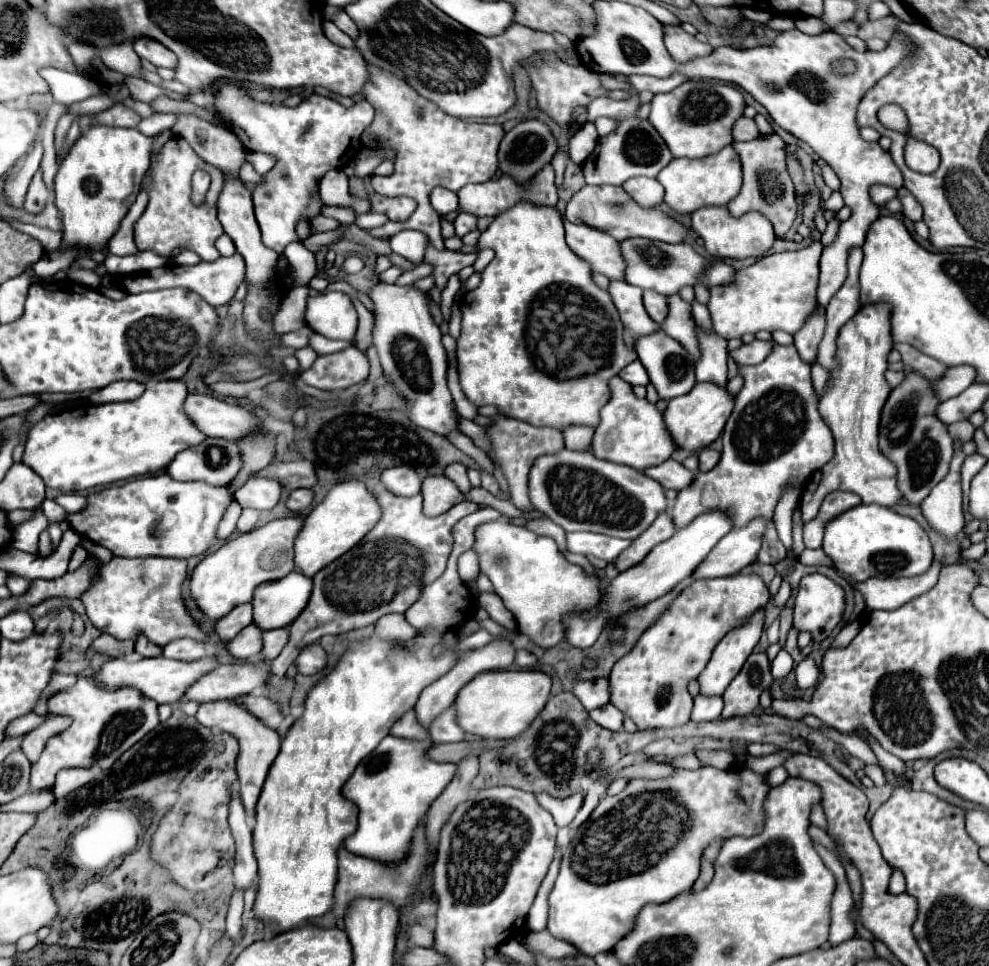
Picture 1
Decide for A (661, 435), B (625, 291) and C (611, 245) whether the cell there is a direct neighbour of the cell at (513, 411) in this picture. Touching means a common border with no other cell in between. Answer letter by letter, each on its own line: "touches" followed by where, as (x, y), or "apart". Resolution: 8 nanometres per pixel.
A: touches (607, 400)
B: touches (616, 308)
C: touches (573, 251)

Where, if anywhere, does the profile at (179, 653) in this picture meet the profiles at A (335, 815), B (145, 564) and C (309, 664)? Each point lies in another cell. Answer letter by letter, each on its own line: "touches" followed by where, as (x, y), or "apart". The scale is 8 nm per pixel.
A: apart
B: touches (184, 637)
C: apart

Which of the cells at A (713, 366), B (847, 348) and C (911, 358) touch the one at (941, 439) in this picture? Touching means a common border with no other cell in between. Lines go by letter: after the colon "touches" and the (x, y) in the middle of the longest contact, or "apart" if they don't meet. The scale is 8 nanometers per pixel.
A: apart
B: touches (881, 451)
C: touches (919, 374)

